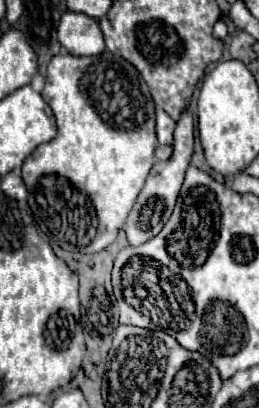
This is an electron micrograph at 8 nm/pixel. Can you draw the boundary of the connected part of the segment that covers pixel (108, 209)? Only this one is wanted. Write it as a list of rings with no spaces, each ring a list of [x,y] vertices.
[[[103,52],[103,54],[97,54],[97,56],[73,56],[73,54],[59,54],[55,56],[55,60],[51,60],[51,64],[47,66],[47,78],[45,78],[45,88],[43,88],[43,100],[51,106],[53,114],[55,114],[55,120],[57,120],[57,136],[55,140],[51,140],[49,144],[41,144],[39,148],[35,148],[35,152],[25,160],[23,164],[23,182],[27,186],[27,192],[29,192],[29,208],[39,224],[39,228],[51,238],[55,240],[63,250],[79,250],[83,254],[95,254],[95,252],[101,252],[105,250],[115,238],[117,238],[117,232],[121,230],[121,226],[125,224],[143,184],[145,184],[145,178],[153,166],[153,152],[155,152],[155,146],[157,146],[157,134],[155,134],[155,104],[153,104],[153,98],[149,94],[149,88],[137,80],[139,72],[133,64],[129,64],[125,58],[121,56],[115,56],[111,52]]]

